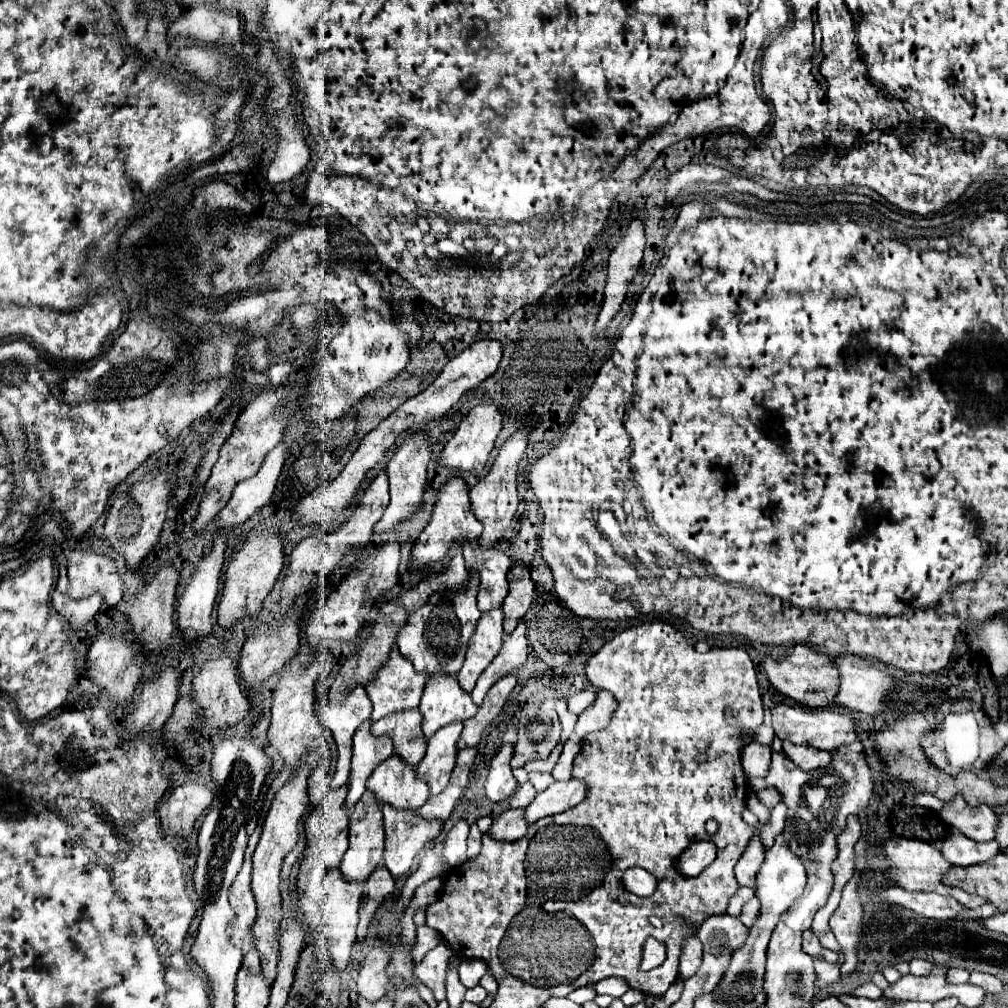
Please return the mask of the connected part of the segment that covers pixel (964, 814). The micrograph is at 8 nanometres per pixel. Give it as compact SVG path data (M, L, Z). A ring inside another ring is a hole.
M957 795L943 811L939 811L941 819L967 835L973 841L991 841L995 839L995 829L997 829L997 815L991 813L991 807L981 805L981 807L971 807L961 795Z

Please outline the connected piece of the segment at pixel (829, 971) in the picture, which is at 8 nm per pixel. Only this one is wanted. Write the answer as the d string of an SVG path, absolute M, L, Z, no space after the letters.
M813 956L815 972L818 979L823 980L827 984L832 984L840 978L840 966L827 963L821 956Z

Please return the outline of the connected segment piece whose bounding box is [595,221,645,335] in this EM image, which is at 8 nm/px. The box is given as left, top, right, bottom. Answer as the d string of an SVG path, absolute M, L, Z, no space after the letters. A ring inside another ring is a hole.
M631 221L625 237L615 247L615 251L609 255L609 265L607 265L609 275L607 275L601 311L595 321L595 335L605 331L609 327L609 321L621 309L621 303L625 301L625 295L627 295L627 287L641 265L643 247L645 247L643 223Z

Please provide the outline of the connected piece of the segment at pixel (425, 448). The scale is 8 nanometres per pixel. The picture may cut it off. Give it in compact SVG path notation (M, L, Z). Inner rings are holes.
M415 433L409 439L403 441L403 445L395 451L395 455L391 457L389 465L387 465L387 477L389 477L389 489L391 489L391 501L381 517L381 521L375 525L377 533L383 533L391 527L397 527L405 521L411 521L415 517L415 513L421 509L423 505L423 495L427 489L427 477L425 477L425 469L429 463L429 455L431 455L431 441L425 433Z

